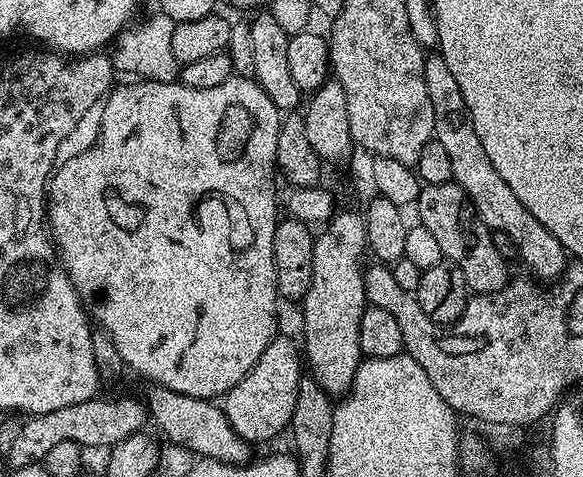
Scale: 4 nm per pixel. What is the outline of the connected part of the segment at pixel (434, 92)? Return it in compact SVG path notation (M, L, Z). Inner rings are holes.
M429 54L425 58L425 77L427 78L427 95L431 97L431 106L435 109L434 137L447 150L451 158L451 174L453 180L469 195L473 209L477 211L482 222L492 231L503 231L511 238L517 248L520 262L526 264L538 281L553 282L564 273L567 267L567 253L564 246L554 238L551 230L515 198L515 190L503 182L503 177L495 166L491 166L491 158L487 158L487 150L483 150L483 142L479 142L479 134L475 134L475 122L471 122L471 114L467 110L467 102L463 102L463 93L459 90L459 82L451 74L447 62L440 54Z

